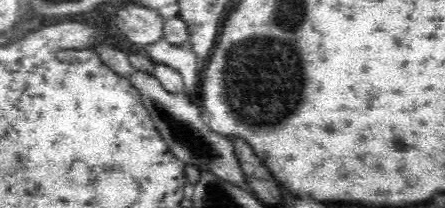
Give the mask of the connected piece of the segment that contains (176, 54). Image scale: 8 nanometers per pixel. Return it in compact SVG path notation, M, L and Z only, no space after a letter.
M164 38L157 43L143 46L143 55L150 57L154 62L166 64L181 73L184 80L184 92L196 97L199 88L199 74L201 60L190 48L189 43L185 46L169 44Z

